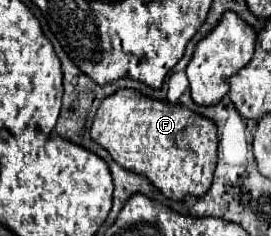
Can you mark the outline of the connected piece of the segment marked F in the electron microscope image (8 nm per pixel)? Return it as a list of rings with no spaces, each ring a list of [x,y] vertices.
[[[128,88],[118,90],[116,94],[108,96],[100,104],[94,116],[92,128],[90,128],[90,136],[94,138],[94,142],[98,142],[102,148],[108,150],[108,154],[114,158],[118,166],[148,178],[170,200],[184,200],[186,196],[202,198],[202,194],[210,190],[212,172],[216,166],[216,146],[218,146],[216,124],[204,116],[194,114],[182,104],[168,104],[168,102],[152,100]]]

